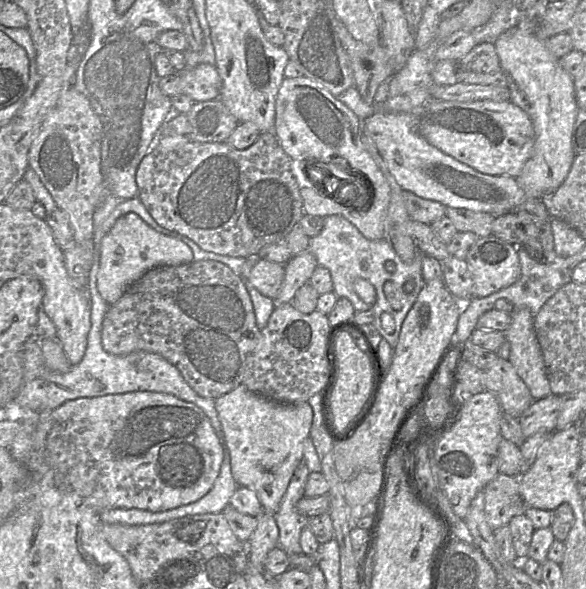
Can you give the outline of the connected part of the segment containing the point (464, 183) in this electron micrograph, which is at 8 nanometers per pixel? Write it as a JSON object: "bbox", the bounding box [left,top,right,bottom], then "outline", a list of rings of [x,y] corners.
{"bbox":[363,110,529,216],"outline":[[[379,110],[363,120],[364,132],[371,137],[389,172],[403,190],[445,207],[493,216],[504,215],[529,199],[515,178],[480,173],[431,145],[416,130],[422,110],[406,113]]]}

